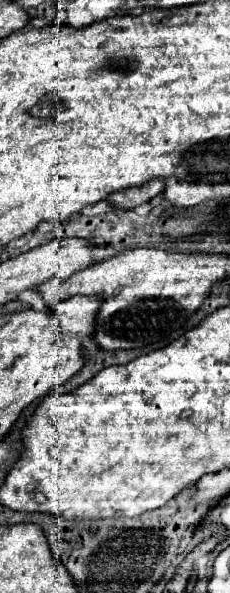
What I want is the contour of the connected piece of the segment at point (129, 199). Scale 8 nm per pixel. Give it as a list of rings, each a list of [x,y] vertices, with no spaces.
[[[154,179],[154,181],[148,181],[146,185],[140,185],[134,189],[124,189],[122,193],[112,193],[108,199],[110,199],[110,205],[114,205],[118,209],[134,209],[140,203],[152,201],[162,191],[164,191],[164,179]]]

